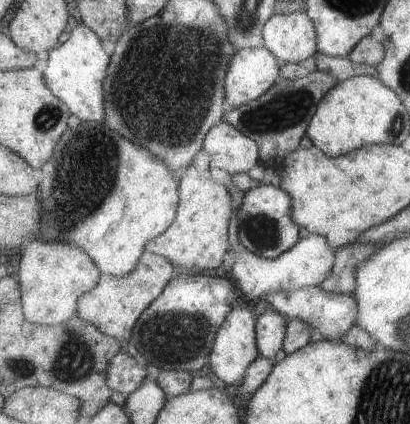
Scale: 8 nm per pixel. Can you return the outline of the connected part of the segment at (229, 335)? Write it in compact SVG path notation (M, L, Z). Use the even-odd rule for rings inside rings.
M243 303L235 306L219 329L209 363L212 371L227 385L241 386L248 367L261 356L257 346L257 316L255 310L248 309Z

